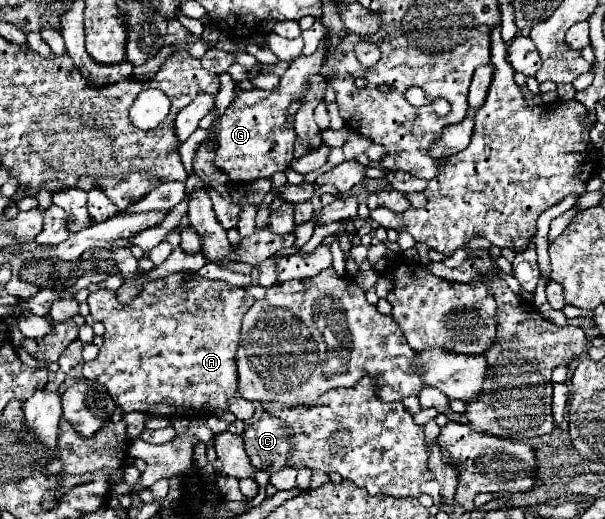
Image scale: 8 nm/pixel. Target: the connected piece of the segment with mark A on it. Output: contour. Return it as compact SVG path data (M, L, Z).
M172 273L164 279L158 281L150 281L142 293L138 295L138 299L130 305L122 305L118 303L114 291L110 289L100 289L90 293L88 297L88 305L90 305L90 315L94 317L94 321L104 323L106 333L104 333L104 345L100 347L100 353L94 361L84 363L84 377L90 381L98 381L102 383L108 393L112 395L112 399L116 401L116 405L122 411L140 411L146 415L158 415L158 417L188 417L190 415L206 415L206 411L214 411L214 409L228 409L228 399L236 395L236 363L234 363L234 353L238 349L238 341L240 341L240 325L242 325L242 317L244 313L252 307L254 297L248 295L246 289L242 287L232 287L226 281L212 281L212 279L204 279L196 273Z

